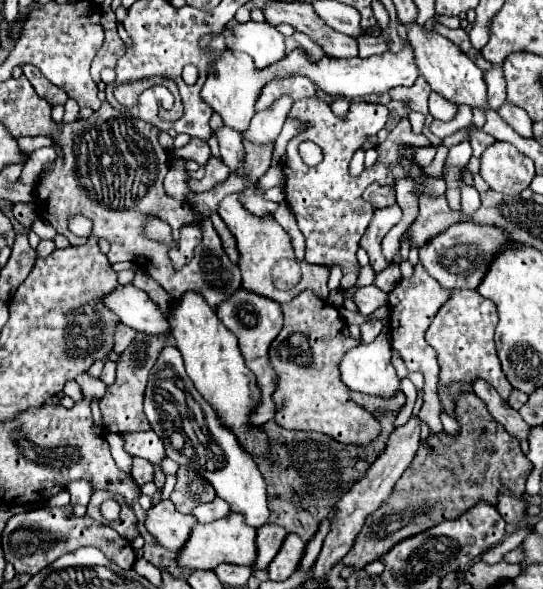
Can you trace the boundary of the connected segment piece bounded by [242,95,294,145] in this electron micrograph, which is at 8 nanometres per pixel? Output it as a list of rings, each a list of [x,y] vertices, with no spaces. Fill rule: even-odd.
[[[284,95],[280,99],[276,99],[268,109],[256,113],[252,117],[252,123],[250,123],[250,129],[242,135],[244,139],[248,141],[254,141],[258,145],[264,145],[264,143],[272,143],[276,141],[278,133],[282,131],[282,125],[292,109],[292,97]]]

